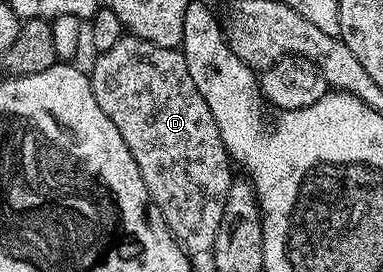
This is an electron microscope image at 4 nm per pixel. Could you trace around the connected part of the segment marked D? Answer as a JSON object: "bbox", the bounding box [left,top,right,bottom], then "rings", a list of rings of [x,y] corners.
{"bbox":[88,34,235,253],"rings":[[[125,34],[122,35],[119,42],[115,42],[115,46],[111,46],[111,50],[100,53],[96,58],[98,60],[93,64],[93,72],[90,71],[88,73],[91,90],[95,94],[95,102],[99,102],[99,110],[103,110],[103,114],[107,114],[107,118],[115,124],[115,130],[119,130],[127,150],[131,150],[131,158],[135,158],[135,166],[139,166],[139,174],[149,191],[152,207],[158,208],[154,209],[159,213],[161,219],[164,220],[166,226],[169,227],[169,233],[177,239],[177,243],[185,249],[186,253],[208,253],[219,234],[219,222],[223,222],[223,206],[227,202],[227,194],[229,193],[230,186],[233,185],[235,173],[229,169],[231,167],[229,152],[223,146],[223,138],[219,134],[219,126],[215,122],[207,102],[203,102],[203,94],[199,94],[199,90],[195,90],[195,82],[191,82],[191,74],[187,70],[184,54],[176,48],[155,46],[151,42],[141,40],[138,36]]]}

